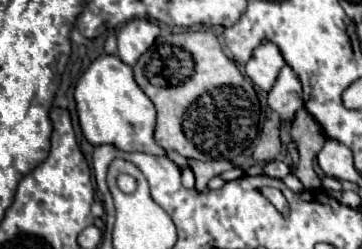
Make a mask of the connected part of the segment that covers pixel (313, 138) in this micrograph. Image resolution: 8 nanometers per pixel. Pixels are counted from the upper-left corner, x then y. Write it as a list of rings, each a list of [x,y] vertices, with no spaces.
[[[301,109],[295,117],[291,125],[291,137],[295,139],[299,149],[299,163],[297,163],[295,175],[301,179],[305,189],[321,189],[321,181],[313,171],[313,159],[325,145],[325,139],[321,135],[319,125],[305,109]]]

